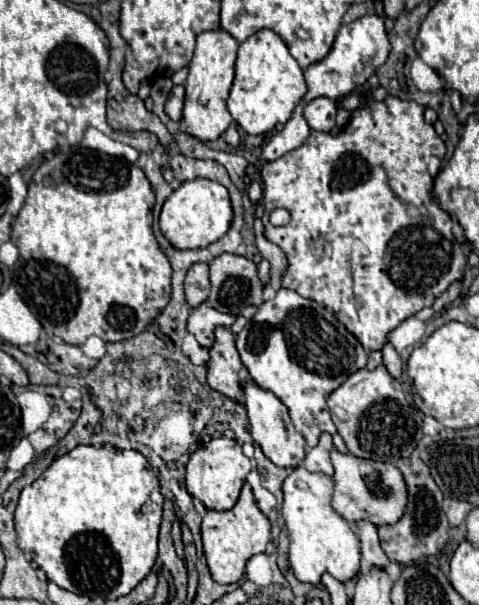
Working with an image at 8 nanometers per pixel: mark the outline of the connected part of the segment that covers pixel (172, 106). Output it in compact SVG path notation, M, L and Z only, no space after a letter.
M173 86L171 94L169 94L169 100L165 104L165 112L171 120L175 122L181 122L183 118L183 102L185 102L185 88L183 86Z

